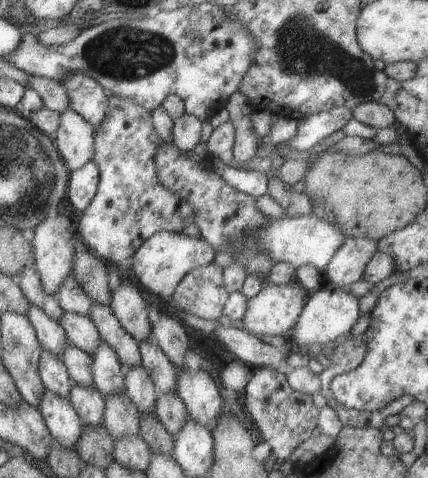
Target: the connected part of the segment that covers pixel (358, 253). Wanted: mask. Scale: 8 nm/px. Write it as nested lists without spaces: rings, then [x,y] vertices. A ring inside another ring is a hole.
[[[346,237],[327,262],[323,279],[337,286],[361,280],[365,265],[376,251],[376,244],[376,240],[368,238]]]

